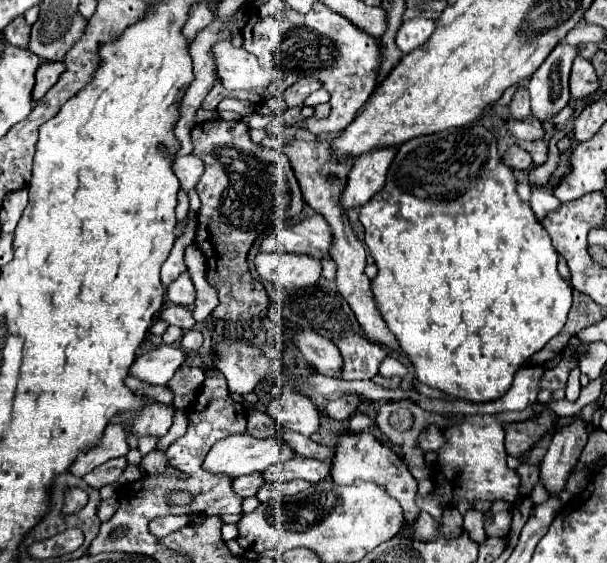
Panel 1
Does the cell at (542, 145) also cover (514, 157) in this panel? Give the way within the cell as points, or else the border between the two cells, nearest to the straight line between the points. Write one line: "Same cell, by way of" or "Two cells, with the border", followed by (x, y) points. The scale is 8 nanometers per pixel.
Two cells, with the border (516, 143), (517, 145), (520, 145), (522, 148), (525, 148), (525, 151), (528, 151), (532, 155), (533, 165)

